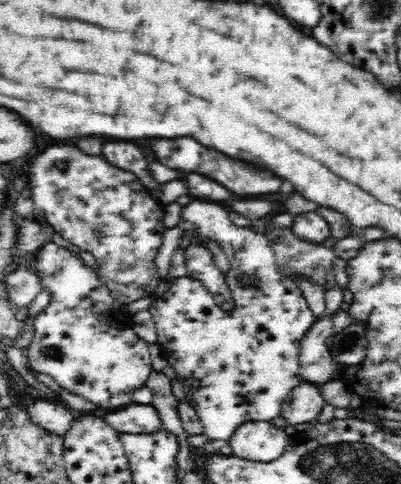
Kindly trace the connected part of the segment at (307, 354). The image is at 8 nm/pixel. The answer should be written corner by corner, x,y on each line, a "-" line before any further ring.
334,314
320,316
314,320
312,328
308,328
308,334
304,340
300,340
300,378
308,384
328,384
332,382
334,374
334,356
330,354
330,348
326,346
326,340
334,336

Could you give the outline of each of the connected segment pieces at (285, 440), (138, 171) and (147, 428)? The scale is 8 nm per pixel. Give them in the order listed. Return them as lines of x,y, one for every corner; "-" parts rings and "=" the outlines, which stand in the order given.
246,422
232,432
230,448
232,454
246,460
262,460
270,462
284,454
290,444
290,436
286,430
276,428
272,422
=
104,142
102,144
102,158
106,158
106,162
110,162
114,168
118,170
126,170
132,172
140,178
140,182
144,182
144,186
158,186
158,182
152,182
150,176
146,174
146,160
142,156
142,152
128,142
=
128,404
104,418
116,432
124,434
158,434
164,430
160,412
152,404

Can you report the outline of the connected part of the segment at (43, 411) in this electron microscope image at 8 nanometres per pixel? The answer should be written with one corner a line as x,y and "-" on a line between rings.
36,400
28,406
28,416
40,428
44,428
56,436
64,436
64,432
70,428
70,422
74,420
72,410
60,400
56,400
56,402

